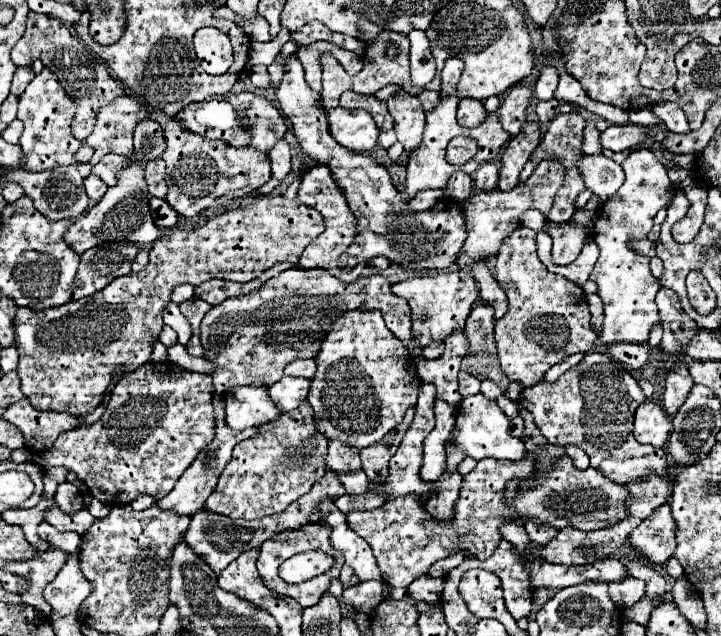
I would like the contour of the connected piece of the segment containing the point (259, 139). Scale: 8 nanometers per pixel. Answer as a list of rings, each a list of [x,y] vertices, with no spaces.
[[[250,91],[226,93],[218,99],[190,103],[176,117],[186,129],[200,133],[202,137],[222,139],[234,147],[254,147],[256,151],[272,151],[272,147],[290,131],[286,125],[286,117],[276,109],[276,105],[264,95]]]

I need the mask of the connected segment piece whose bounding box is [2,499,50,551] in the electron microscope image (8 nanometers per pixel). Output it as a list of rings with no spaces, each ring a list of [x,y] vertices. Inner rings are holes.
[[[42,499],[40,505],[36,505],[36,507],[32,507],[32,509],[22,509],[18,515],[12,513],[12,509],[8,509],[8,511],[2,513],[2,517],[4,517],[8,523],[20,525],[20,527],[24,529],[24,535],[26,535],[28,543],[34,545],[34,549],[38,549],[38,551],[50,551],[50,543],[44,541],[44,539],[40,539],[38,533],[36,533],[36,527],[44,521],[44,511],[46,511],[48,507],[50,507],[50,503]]]

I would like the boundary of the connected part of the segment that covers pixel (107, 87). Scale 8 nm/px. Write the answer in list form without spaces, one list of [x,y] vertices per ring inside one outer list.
[[[30,11],[26,31],[12,49],[12,61],[16,65],[32,65],[34,57],[38,57],[46,67],[54,69],[64,91],[76,103],[76,115],[72,121],[74,135],[90,133],[94,127],[94,121],[96,121],[96,113],[104,105],[114,101],[116,97],[124,95],[124,89],[120,87],[120,83],[110,75],[108,65],[100,57],[94,57],[94,53],[86,47],[86,43],[78,35],[72,35],[70,29],[54,17]]]

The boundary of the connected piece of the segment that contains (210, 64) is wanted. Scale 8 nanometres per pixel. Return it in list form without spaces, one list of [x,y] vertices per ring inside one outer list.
[[[202,27],[194,35],[196,57],[210,75],[222,75],[232,65],[232,43],[216,27]]]

